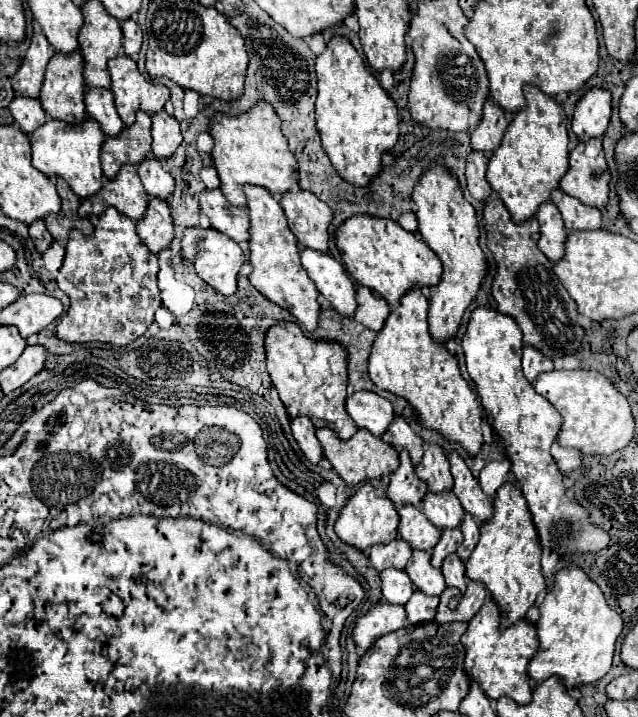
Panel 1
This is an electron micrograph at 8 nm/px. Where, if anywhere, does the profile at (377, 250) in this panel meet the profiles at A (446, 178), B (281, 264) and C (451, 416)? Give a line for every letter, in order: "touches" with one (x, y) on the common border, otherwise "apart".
A: touches (435, 255)
B: apart
C: touches (406, 293)

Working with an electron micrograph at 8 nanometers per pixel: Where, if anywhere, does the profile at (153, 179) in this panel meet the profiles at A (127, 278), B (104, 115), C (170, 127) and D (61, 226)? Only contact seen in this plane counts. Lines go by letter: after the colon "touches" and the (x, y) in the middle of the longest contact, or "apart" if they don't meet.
A: apart
B: apart
C: touches (155, 158)
D: apart

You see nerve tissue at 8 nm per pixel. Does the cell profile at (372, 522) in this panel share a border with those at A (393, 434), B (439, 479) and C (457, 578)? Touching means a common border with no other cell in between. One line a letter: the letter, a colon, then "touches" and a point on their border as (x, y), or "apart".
A: apart
B: apart
C: apart

